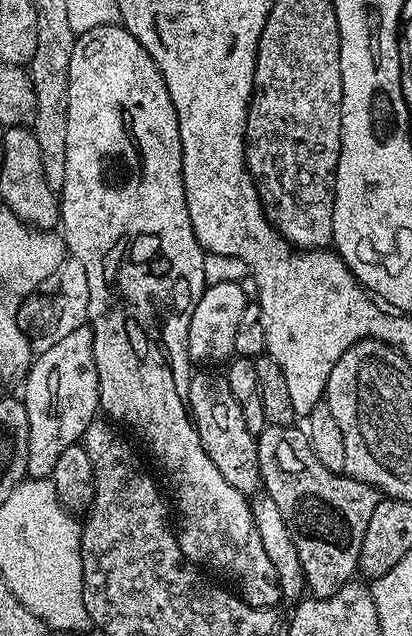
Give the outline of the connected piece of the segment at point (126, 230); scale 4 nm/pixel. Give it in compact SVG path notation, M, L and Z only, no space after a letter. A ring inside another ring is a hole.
M121 24L92 28L88 32L77 35L72 48L72 60L68 60L68 76L70 77L68 80L68 136L66 137L68 152L64 152L64 188L60 191L60 233L66 242L69 257L80 260L88 276L90 299L86 309L86 322L90 331L94 333L94 359L98 373L98 404L101 413L107 419L115 423L123 422L128 429L135 430L139 440L150 449L155 464L166 473L166 478L170 481L170 490L178 501L179 512L191 522L187 530L177 531L180 552L186 559L203 571L215 570L216 573L223 574L227 578L225 579L227 583L235 582L238 585L237 593L248 605L261 610L277 607L282 602L280 580L276 576L276 568L272 568L272 560L268 560L268 552L264 552L264 544L260 544L260 532L256 532L254 527L247 495L241 490L232 488L228 480L220 476L220 468L216 468L216 464L208 460L208 452L204 452L200 444L198 427L188 405L188 388L192 377L192 363L188 352L188 324L192 324L192 312L196 312L196 304L207 287L204 280L206 254L202 245L196 240L196 232L192 232L192 216L188 216L182 175L180 128L176 108L172 104L172 96L168 96L164 76L152 60L152 56L144 52L140 40L136 40L136 36L129 34Z

